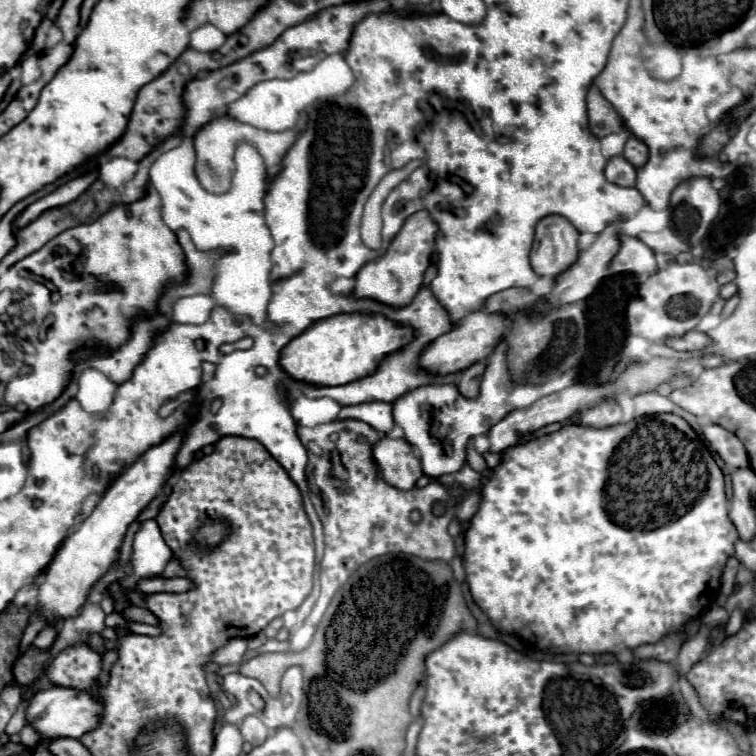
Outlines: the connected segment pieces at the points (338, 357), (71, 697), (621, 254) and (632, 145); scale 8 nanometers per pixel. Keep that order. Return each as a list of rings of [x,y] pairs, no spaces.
[[[337,314],[319,320],[301,336],[293,338],[281,354],[281,368],[295,380],[313,386],[341,386],[353,380],[373,374],[385,356],[401,350],[405,344],[413,342],[413,328],[405,328],[381,314]]]
[[[49,688],[37,692],[25,710],[27,724],[35,728],[35,732],[41,734],[41,738],[53,740],[53,738],[81,738],[85,732],[93,730],[99,722],[101,714],[101,704],[87,692],[71,690],[71,688]]]
[[[619,236],[619,238],[621,238],[621,248],[609,266],[613,274],[619,272],[655,274],[657,272],[657,260],[649,246],[645,246],[639,238],[631,238],[631,236]]]
[[[631,134],[629,140],[627,140],[627,144],[625,144],[623,156],[625,156],[625,158],[627,158],[635,168],[639,168],[639,166],[643,166],[643,164],[647,162],[647,154],[649,154],[647,144],[641,142],[639,138],[635,138],[635,136]]]

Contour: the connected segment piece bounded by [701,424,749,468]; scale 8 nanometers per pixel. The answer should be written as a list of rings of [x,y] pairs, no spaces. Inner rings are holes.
[[[707,424],[701,428],[701,434],[705,436],[705,440],[711,444],[711,448],[723,458],[723,462],[731,468],[749,468],[749,458],[747,452],[743,448],[743,444],[739,442],[739,438],[717,426],[717,424]]]

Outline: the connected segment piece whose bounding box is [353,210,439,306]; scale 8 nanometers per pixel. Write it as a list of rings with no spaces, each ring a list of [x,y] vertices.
[[[419,210],[413,216],[409,216],[401,228],[401,232],[391,240],[389,248],[385,250],[383,256],[377,260],[371,260],[365,264],[357,278],[355,278],[355,288],[353,296],[359,298],[373,298],[389,306],[405,306],[413,300],[417,290],[423,284],[423,274],[431,264],[431,254],[433,254],[433,244],[435,244],[435,234],[437,234],[437,222],[433,216],[429,216],[427,210]]]

